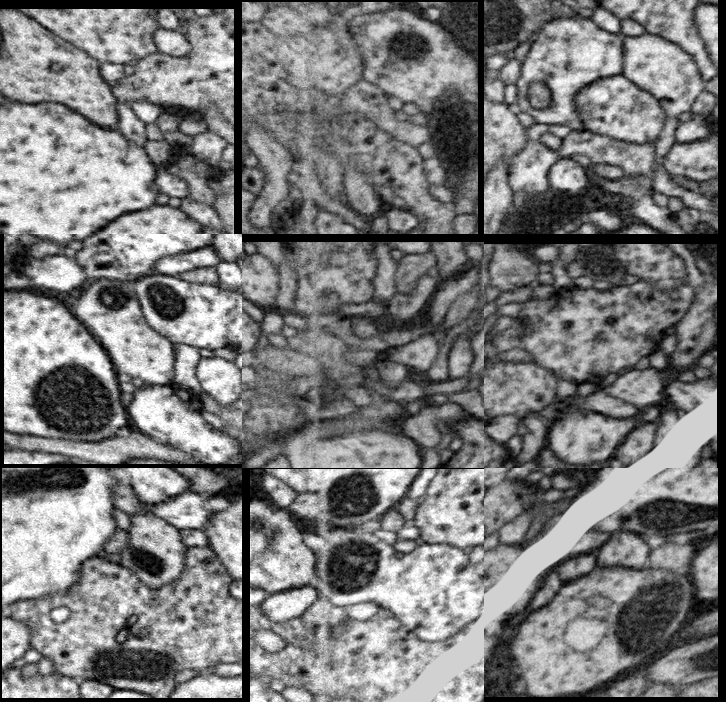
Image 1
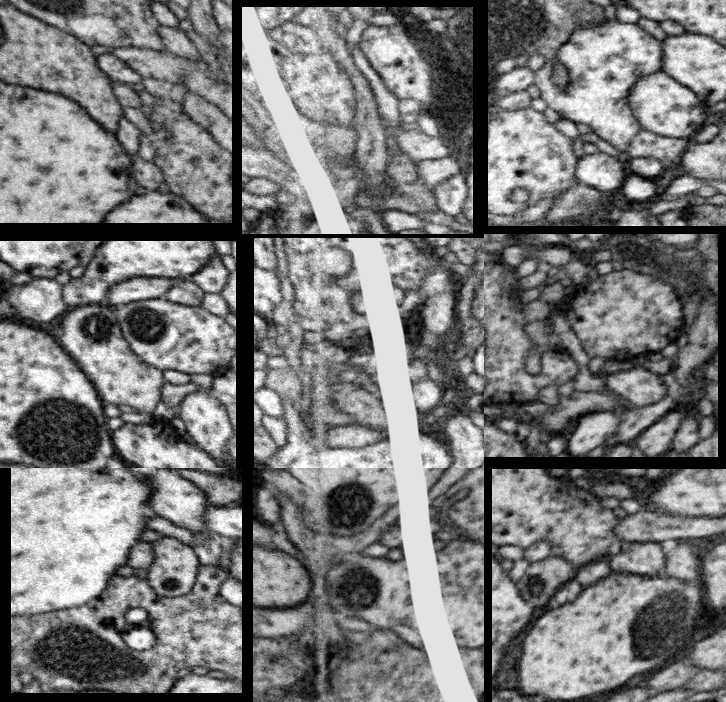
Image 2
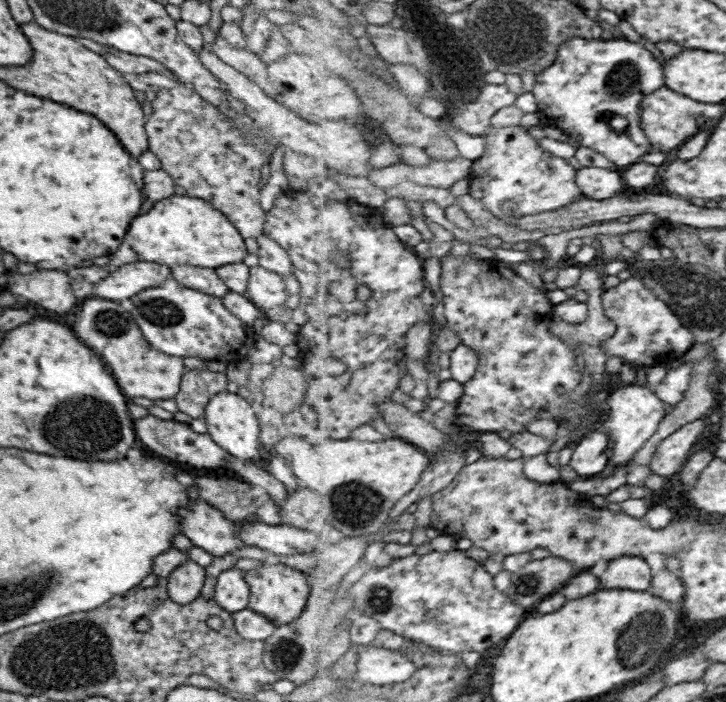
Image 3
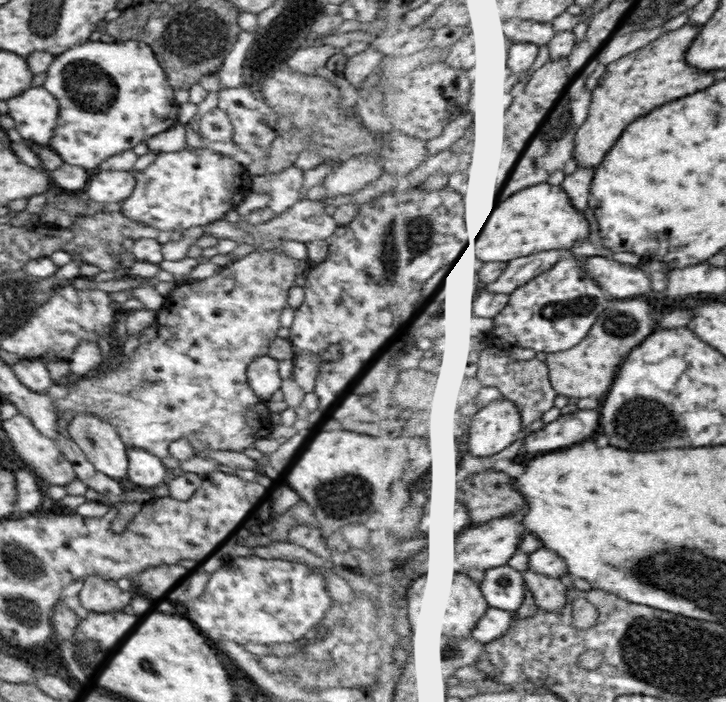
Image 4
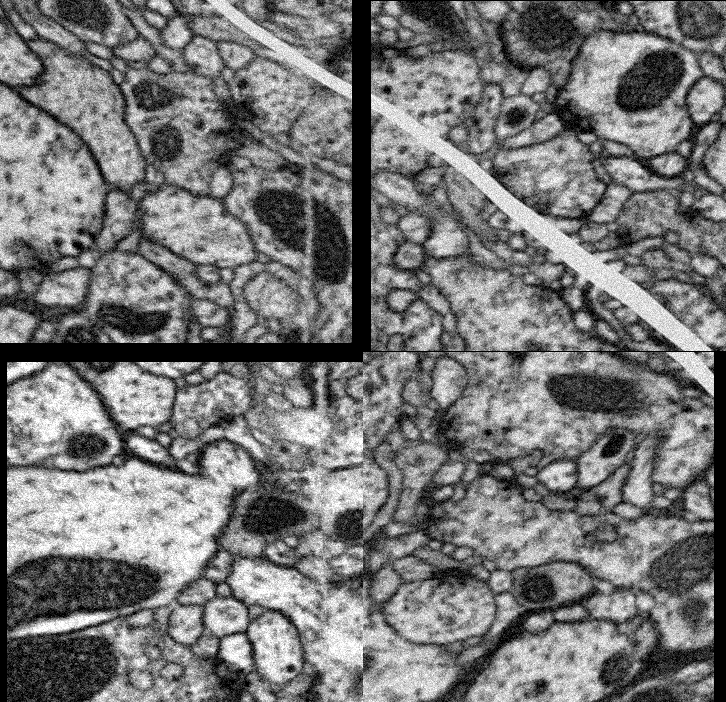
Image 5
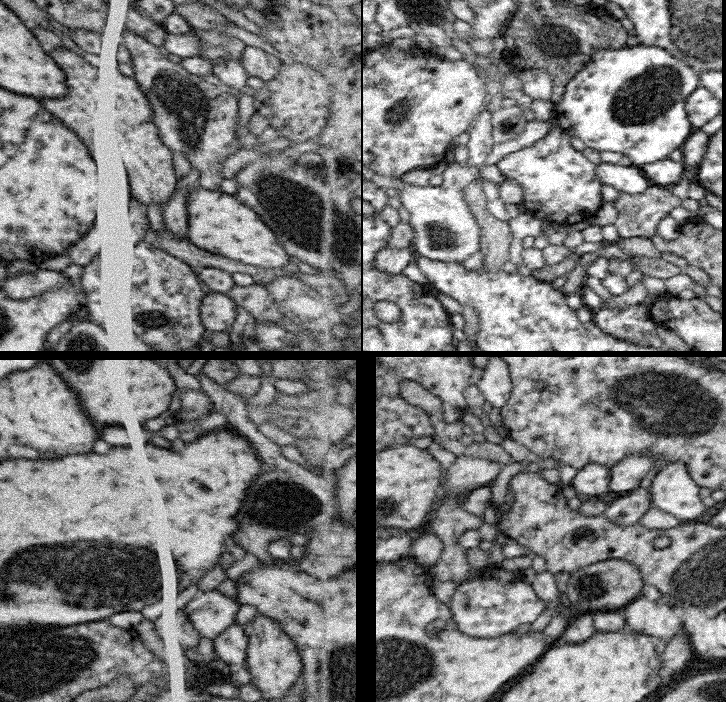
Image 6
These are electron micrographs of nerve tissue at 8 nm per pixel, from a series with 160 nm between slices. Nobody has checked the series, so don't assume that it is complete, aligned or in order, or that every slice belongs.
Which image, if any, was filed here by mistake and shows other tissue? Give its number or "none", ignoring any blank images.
none

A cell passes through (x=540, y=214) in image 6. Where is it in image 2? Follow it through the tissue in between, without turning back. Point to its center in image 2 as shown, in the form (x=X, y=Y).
(x=524, y=151)

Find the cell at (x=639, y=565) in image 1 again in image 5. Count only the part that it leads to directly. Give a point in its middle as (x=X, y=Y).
(x=621, y=606)

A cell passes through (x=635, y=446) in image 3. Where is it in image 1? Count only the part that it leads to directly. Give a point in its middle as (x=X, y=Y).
(x=645, y=387)

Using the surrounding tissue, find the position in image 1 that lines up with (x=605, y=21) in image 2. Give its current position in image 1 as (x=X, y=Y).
(x=579, y=27)

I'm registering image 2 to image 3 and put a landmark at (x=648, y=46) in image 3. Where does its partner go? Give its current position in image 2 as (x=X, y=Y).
(x=663, y=34)

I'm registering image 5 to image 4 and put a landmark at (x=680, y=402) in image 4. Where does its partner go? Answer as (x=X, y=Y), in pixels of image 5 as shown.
(x=50, y=425)

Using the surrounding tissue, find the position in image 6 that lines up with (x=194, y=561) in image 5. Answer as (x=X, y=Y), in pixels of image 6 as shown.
(x=191, y=551)

